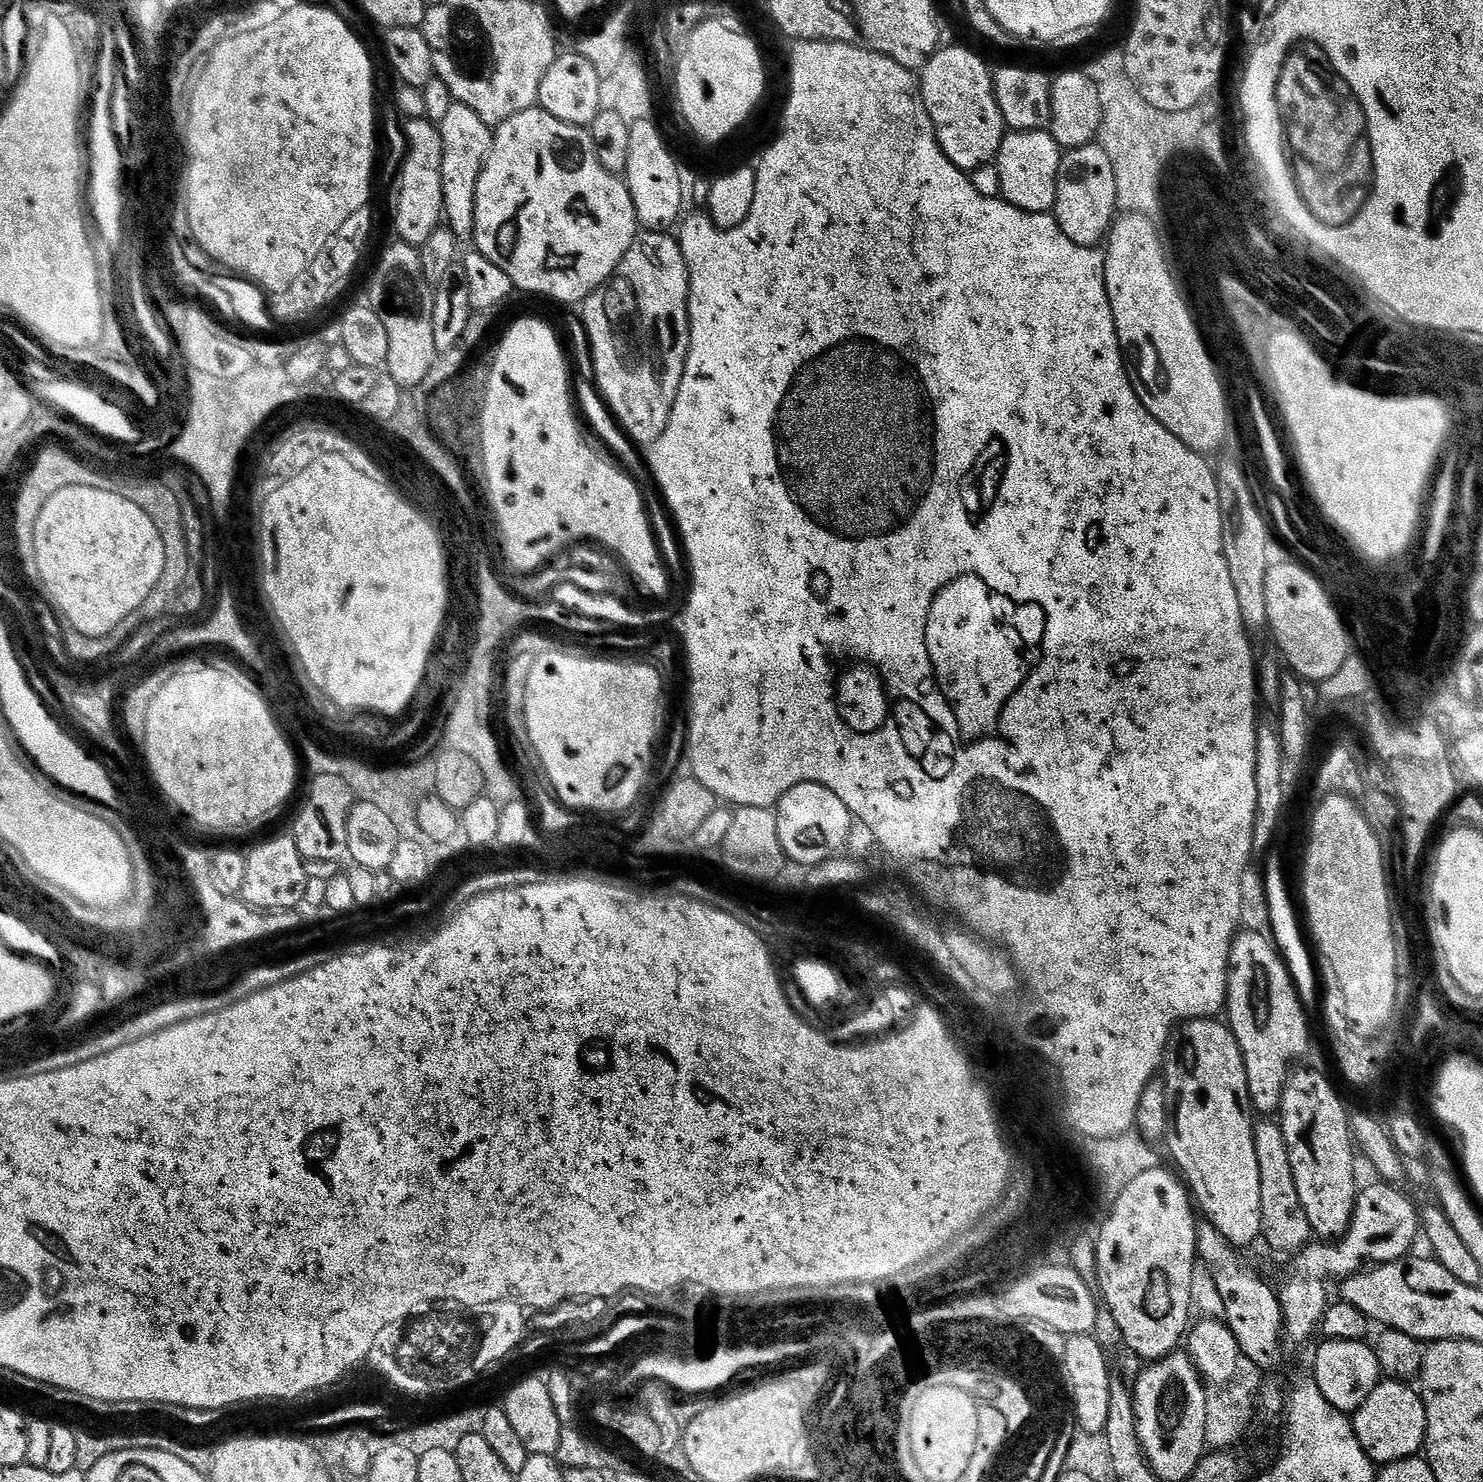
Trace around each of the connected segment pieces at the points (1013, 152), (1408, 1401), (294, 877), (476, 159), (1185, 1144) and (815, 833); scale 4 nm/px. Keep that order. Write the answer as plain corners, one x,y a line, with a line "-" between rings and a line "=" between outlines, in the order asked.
1048,130
1009,131
994,161
1001,176
1000,196
1024,212
1051,213
1056,206
1056,179
1061,155
1060,145
=
1391,1378
1385,1379
1373,1390
1370,1398
1366,1398
1366,1402
1362,1402
1360,1409
1351,1417
1351,1421
1362,1450
1366,1450
1366,1454
1376,1466
1393,1464
1399,1460
1409,1460
1410,1457
1417,1455
1423,1449
1424,1439
1428,1433
1426,1410
1419,1391
1407,1383
=
292,835
272,836
262,841
252,853
248,852
246,857
246,874
238,893
241,900
265,913
296,910
305,903
308,882
305,859
=
453,102
446,118
439,124
442,138
442,198
444,199
443,219
446,227
456,235
457,241
471,241
476,231
476,191
478,178
484,168
484,160
492,145
493,129
470,106
=
1205,1018
1203,1020
1186,1020
1173,1031
1172,1039
1168,1042
1168,1051
1162,1065
1162,1077
1165,1088
1168,1091
1168,1115
1170,1127
1166,1135
1168,1152
1172,1160
1184,1171
1182,1173
1183,1183
1187,1185
1191,1198
1198,1205
1199,1211
1205,1212
1207,1223
1213,1224
1215,1228
1224,1235
1237,1250
1244,1250
1247,1244
1259,1241
1262,1236
1262,1182
1258,1178
1258,1154
1254,1150
1254,1120
1248,1117
1250,1104
1248,1101
1248,1083
1246,1082
1246,1066
1242,1058
1242,1050
1234,1038
1231,1028
1220,1018
=
799,784
788,791
776,805
778,836
782,838
785,857
796,864
815,866
845,851
844,843
852,836
854,817
846,803
824,785

